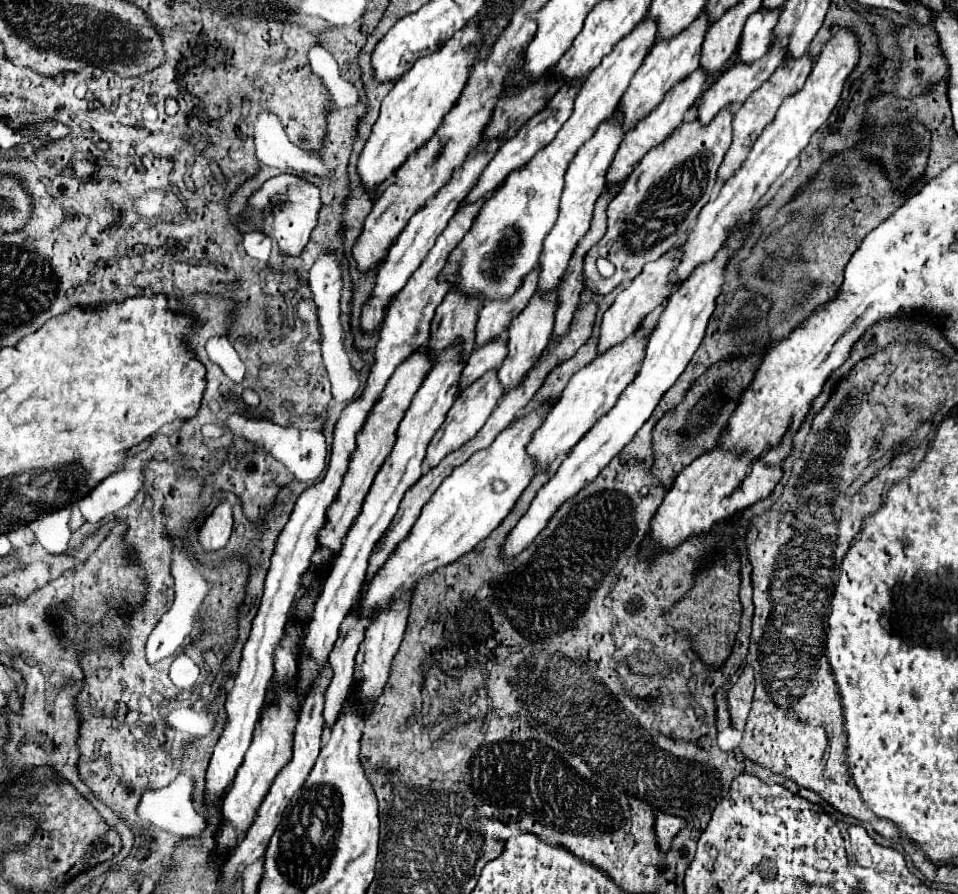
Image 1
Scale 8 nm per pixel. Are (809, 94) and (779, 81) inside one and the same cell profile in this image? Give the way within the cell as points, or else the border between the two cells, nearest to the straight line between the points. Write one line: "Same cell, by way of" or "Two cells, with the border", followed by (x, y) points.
Two cells, with the border (773, 122), (778, 109), (786, 100), (786, 97), (797, 93), (804, 86), (808, 75), (812, 72), (815, 58)

